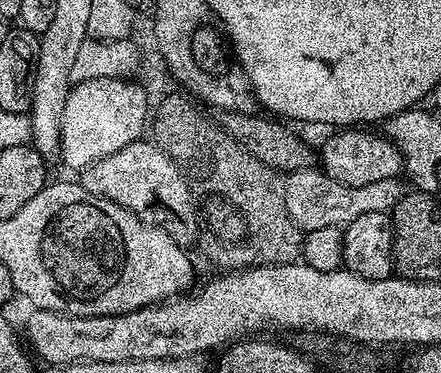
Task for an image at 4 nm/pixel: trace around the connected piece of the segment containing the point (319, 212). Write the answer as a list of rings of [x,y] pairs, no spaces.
[[[306,169],[288,172],[284,176],[284,180],[287,213],[293,224],[300,227],[305,233],[324,227],[344,228],[346,223],[355,221],[355,217],[363,217],[363,213],[392,212],[393,207],[400,201],[403,194],[400,178],[352,187],[335,181],[320,169]]]

